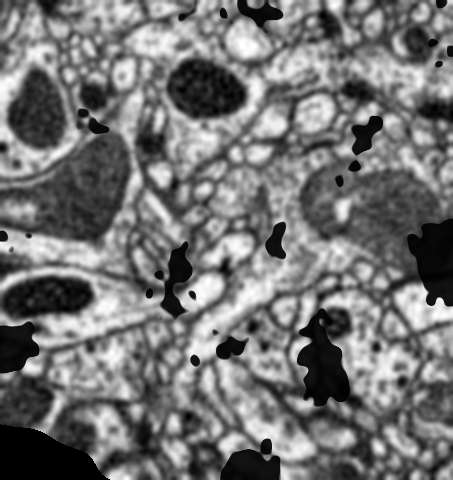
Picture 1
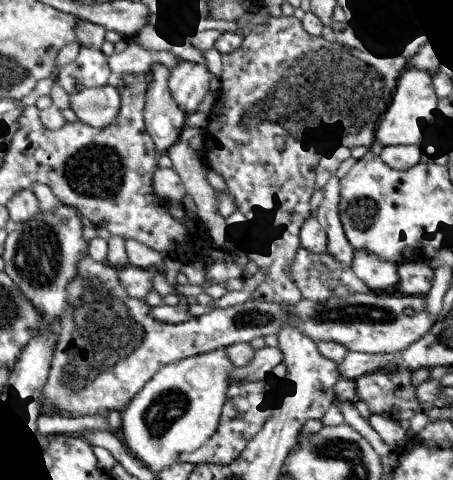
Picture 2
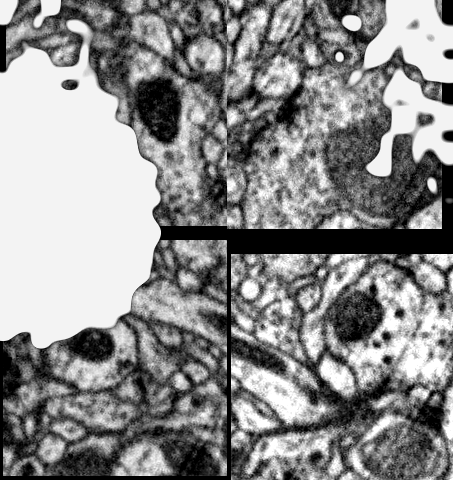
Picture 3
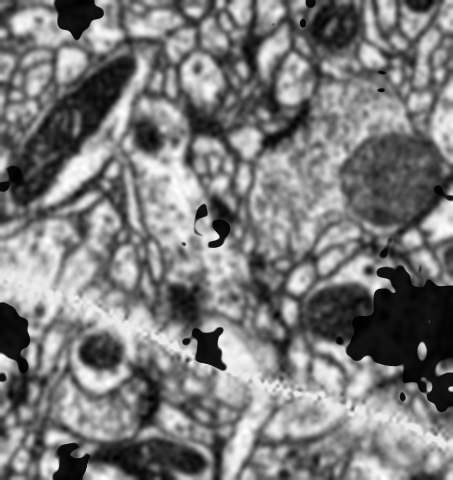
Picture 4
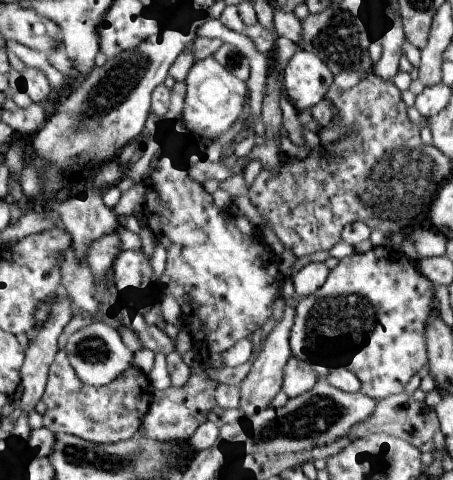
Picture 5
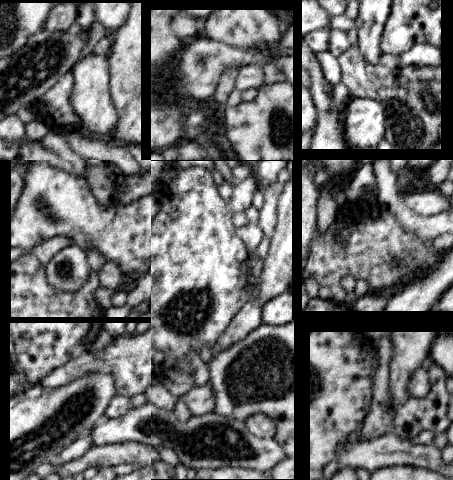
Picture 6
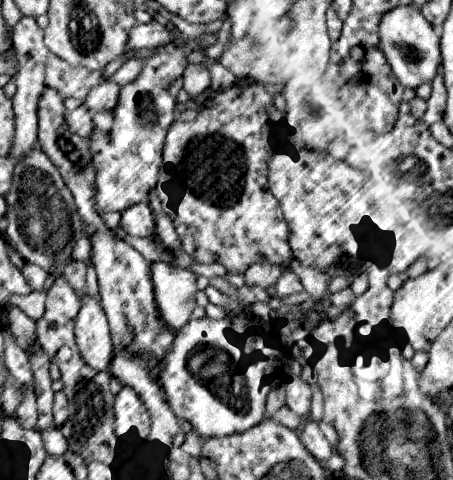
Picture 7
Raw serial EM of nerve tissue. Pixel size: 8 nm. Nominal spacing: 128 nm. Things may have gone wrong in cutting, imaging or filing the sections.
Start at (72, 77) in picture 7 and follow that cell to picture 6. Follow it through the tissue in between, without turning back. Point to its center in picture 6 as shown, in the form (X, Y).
(210, 441)

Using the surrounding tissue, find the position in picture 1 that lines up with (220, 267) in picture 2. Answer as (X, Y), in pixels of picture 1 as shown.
(202, 252)

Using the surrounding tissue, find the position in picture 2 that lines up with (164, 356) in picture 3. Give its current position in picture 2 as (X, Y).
(237, 377)

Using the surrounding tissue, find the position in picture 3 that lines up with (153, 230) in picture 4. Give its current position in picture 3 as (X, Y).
(166, 218)

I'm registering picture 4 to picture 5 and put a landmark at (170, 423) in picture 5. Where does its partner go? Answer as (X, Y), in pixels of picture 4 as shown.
(177, 426)

